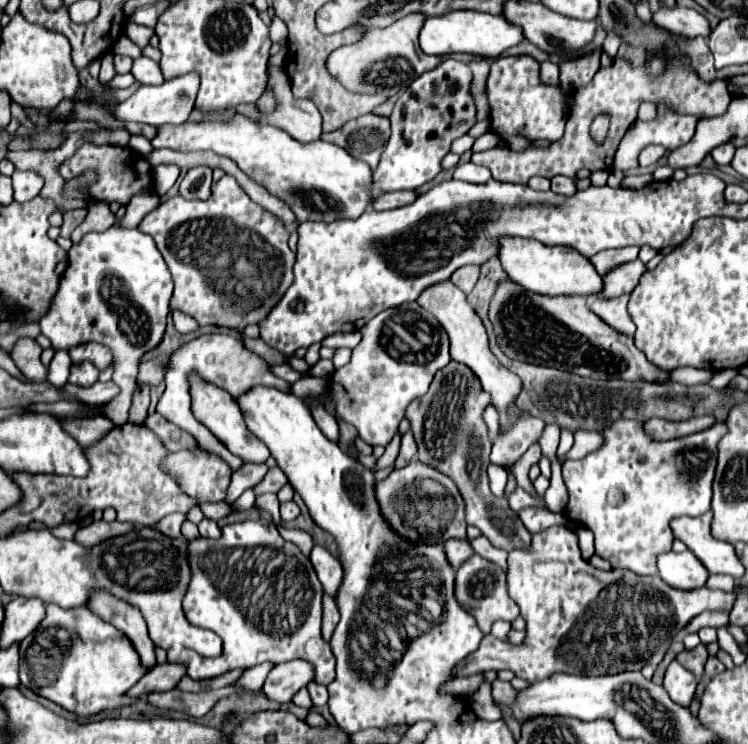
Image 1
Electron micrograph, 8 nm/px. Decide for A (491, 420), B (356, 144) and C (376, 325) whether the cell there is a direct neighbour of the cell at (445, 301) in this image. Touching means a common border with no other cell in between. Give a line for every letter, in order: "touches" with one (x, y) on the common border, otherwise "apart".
A: touches (495, 407)
B: apart
C: touches (439, 324)

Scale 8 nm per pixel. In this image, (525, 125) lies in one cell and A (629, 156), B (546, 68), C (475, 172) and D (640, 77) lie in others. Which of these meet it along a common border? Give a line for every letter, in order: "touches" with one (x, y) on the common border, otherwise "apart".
A: apart
B: touches (541, 79)
C: apart
D: touches (564, 126)

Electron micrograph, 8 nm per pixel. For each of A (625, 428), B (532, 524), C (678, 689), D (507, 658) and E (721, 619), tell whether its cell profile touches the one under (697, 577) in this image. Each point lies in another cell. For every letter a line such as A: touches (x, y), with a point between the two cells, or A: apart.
A: touches (657, 559)
B: apart
C: apart
D: touches (675, 587)
E: apart

